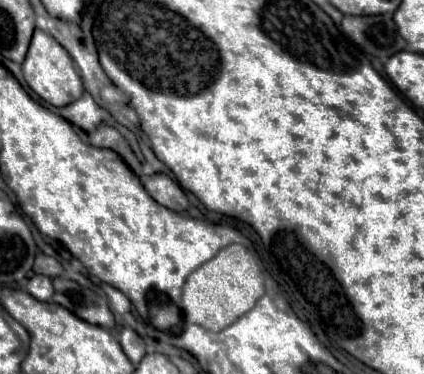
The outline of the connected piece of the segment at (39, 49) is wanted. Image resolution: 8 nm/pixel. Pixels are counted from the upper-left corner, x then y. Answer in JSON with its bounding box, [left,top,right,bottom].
[23,29,83,107]

